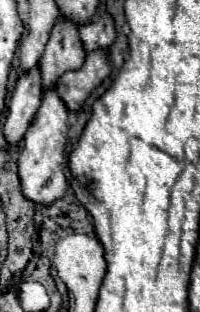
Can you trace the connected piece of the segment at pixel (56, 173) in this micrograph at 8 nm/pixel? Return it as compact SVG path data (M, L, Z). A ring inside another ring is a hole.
M56 87L46 89L42 105L34 115L30 129L24 135L24 145L18 159L22 193L34 203L52 203L66 191L66 141L68 141L68 107L58 97Z

